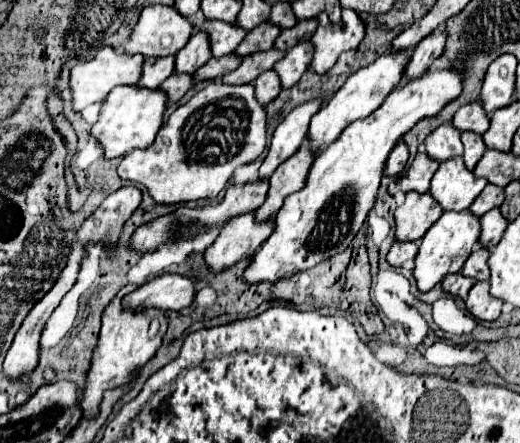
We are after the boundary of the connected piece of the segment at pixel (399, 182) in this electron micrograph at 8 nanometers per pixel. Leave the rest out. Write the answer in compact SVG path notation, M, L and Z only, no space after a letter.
M416 153L414 161L410 163L410 167L406 169L406 173L402 175L402 179L394 179L388 185L390 195L398 193L398 191L418 191L418 193L426 193L430 187L430 179L436 173L440 163L434 163L434 159L428 159L428 155L424 153Z

